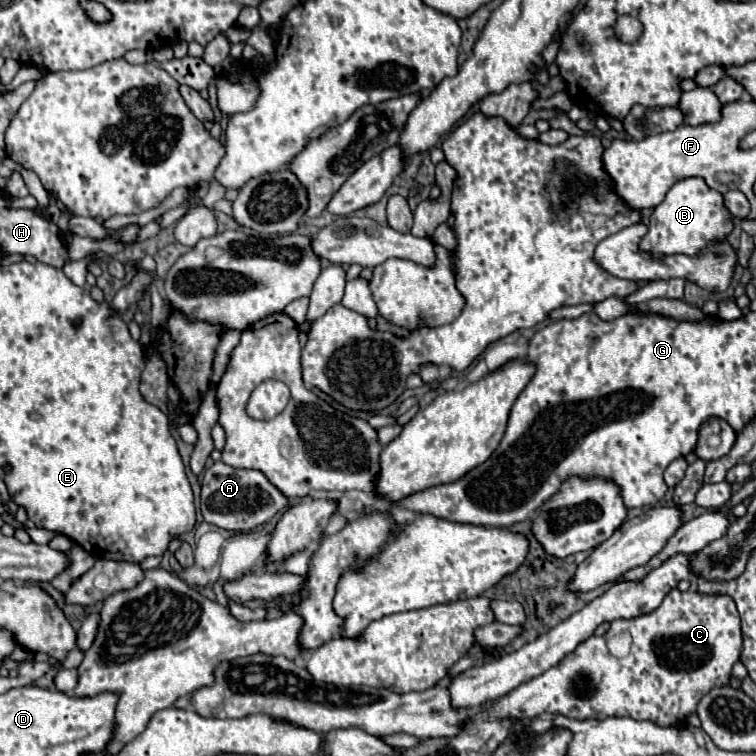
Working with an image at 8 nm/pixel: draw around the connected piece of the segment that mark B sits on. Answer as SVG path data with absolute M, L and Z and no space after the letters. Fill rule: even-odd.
M703 178L679 180L665 196L665 200L655 206L649 222L649 232L641 240L641 250L651 254L697 254L711 240L723 240L733 228L729 210L723 204L723 196L709 188Z

